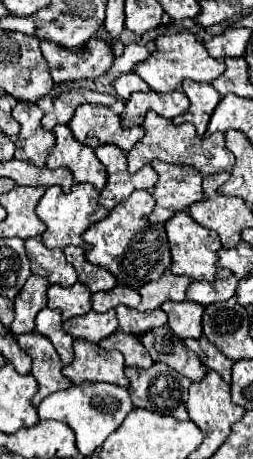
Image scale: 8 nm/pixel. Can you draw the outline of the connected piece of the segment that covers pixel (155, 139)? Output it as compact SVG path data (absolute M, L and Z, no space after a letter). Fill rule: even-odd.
M147 112L145 116L145 136L131 148L127 154L129 172L139 172L145 164L159 158L169 164L187 164L197 168L201 174L217 174L217 172L231 172L233 170L233 156L225 146L223 134L211 136L197 136L193 124L179 124L175 126L171 120L159 116L157 112Z

